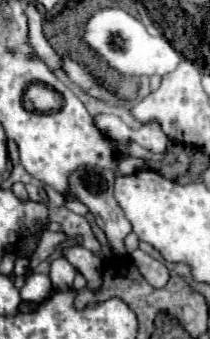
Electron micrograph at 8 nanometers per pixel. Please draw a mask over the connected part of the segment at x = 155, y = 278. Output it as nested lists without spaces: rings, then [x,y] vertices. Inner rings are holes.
[[[136,249],[134,253],[130,253],[130,259],[134,261],[134,265],[138,267],[138,271],[142,273],[142,277],[146,277],[146,281],[150,285],[154,285],[154,287],[164,287],[166,285],[166,281],[168,281],[170,275],[168,275],[168,269],[160,261],[156,261],[154,257],[146,255],[140,249]]]

